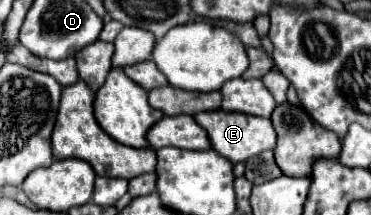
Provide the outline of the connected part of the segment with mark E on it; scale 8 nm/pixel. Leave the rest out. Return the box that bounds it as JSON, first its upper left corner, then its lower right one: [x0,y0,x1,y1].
[194,110,276,164]

